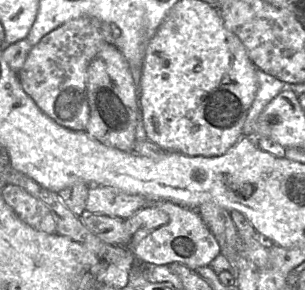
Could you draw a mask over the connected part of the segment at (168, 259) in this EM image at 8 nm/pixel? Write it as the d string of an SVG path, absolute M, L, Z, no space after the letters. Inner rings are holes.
M168 201L148 202L146 207L157 207L164 211L169 220L166 224L150 231L134 247L136 261L142 265L169 265L180 263L191 270L209 266L220 254L214 235L196 210L185 208Z

